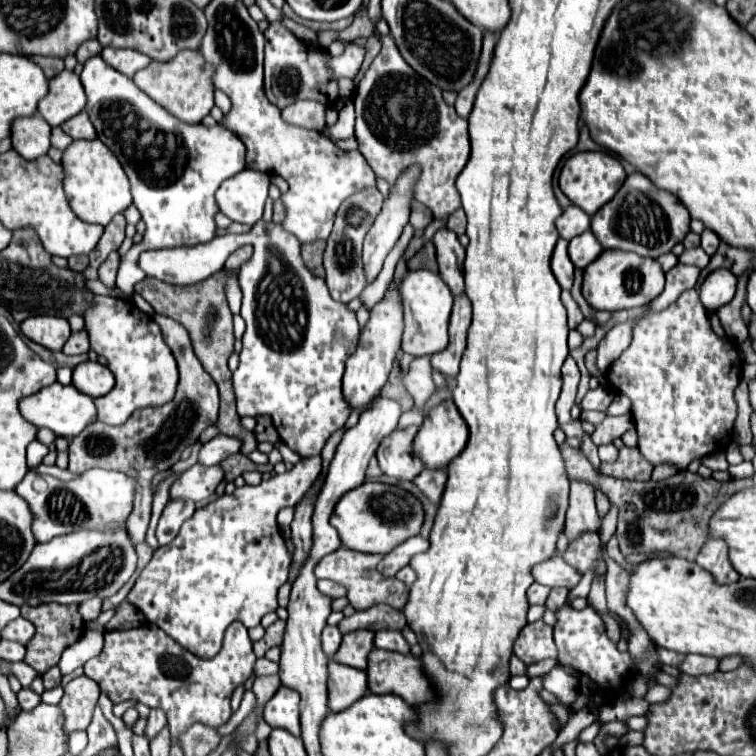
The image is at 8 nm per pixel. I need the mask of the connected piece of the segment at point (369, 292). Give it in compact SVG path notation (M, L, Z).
M408 223L405 226L400 239L386 258L382 271L374 284L368 285L361 293L360 301L363 308L371 310L370 308L376 305L383 298L393 279L396 265L404 254L405 249L408 247L410 241L414 237L414 233L415 230L413 226Z

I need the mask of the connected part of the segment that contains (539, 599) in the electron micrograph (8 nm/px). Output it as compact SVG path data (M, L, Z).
M532 583L530 589L528 589L528 603L530 605L544 605L548 593L550 593L548 587L544 587L540 583Z

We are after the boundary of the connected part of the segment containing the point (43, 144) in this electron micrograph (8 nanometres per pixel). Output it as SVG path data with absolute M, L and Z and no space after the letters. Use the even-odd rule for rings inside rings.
M28 117L28 119L16 119L12 125L12 145L14 149L28 161L34 161L48 153L50 149L50 133L52 127L40 117Z

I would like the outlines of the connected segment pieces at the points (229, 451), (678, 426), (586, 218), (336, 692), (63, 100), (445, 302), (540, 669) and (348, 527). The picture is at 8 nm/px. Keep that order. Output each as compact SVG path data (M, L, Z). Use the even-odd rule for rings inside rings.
M216 435L208 443L204 443L198 451L198 463L204 467L218 465L222 459L228 455L234 455L240 451L240 441L236 437L226 437L226 435Z
M696 289L684 291L676 303L644 315L634 323L632 343L622 355L610 365L606 379L612 393L624 393L630 397L632 419L638 431L638 449L650 465L672 465L678 471L684 471L688 463L696 457L704 457L712 451L726 449L732 441L732 427L736 419L736 401L734 389L740 383L742 357L728 337L718 337L708 321L708 313L698 299Z
M570 205L568 209L564 209L564 213L558 217L556 221L556 229L560 233L562 239L570 241L576 235L582 235L584 231L590 229L590 215L586 211L582 211L576 205Z
M330 661L328 665L328 707L338 713L348 709L352 703L362 699L368 693L368 677L362 669L352 669Z
M62 71L50 79L48 95L38 103L38 113L52 125L58 127L70 117L78 115L86 107L86 95L80 77L74 71Z
M430 269L408 271L400 285L400 305L404 309L402 351L412 357L424 357L444 351L448 345L448 321L452 309L452 293L442 277Z
M546 659L546 661L538 661L538 663L532 663L526 667L526 675L532 679L532 677L540 677L544 675L544 671L548 671L548 667L554 667L556 665L556 659Z
M364 481L360 487L342 495L336 503L330 525L338 531L342 547L362 553L380 553L386 555L406 539L414 537L424 521L424 511L420 501L416 501L410 493L400 487ZM394 489L394 495L392 495Z

